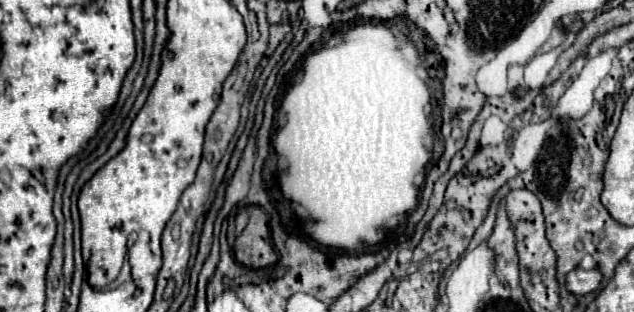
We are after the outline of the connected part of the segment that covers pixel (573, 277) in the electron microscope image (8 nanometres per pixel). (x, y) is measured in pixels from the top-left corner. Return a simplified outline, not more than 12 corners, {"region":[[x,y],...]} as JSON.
{"region":[[576,267],[566,275],[566,289],[586,295],[598,287],[598,269]]}

